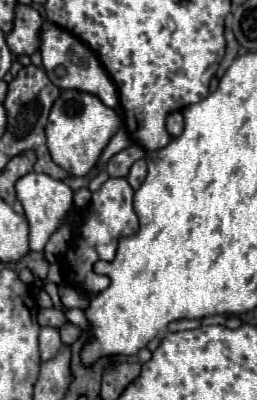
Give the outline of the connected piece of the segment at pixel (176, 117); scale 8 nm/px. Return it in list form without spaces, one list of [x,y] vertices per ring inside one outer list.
[[[172,112],[166,118],[166,128],[168,128],[168,134],[172,138],[176,138],[178,134],[182,134],[182,126],[184,126],[184,122],[182,122],[182,114],[180,112]]]

